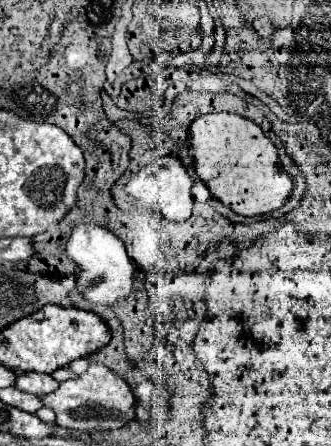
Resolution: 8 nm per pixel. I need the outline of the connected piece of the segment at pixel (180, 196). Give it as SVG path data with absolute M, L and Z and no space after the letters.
M162 156L156 162L144 166L140 172L136 172L124 186L126 194L130 194L134 198L134 204L150 204L152 210L158 210L166 220L172 222L184 222L190 218L192 212L192 178L186 172L186 168L182 166L182 162L174 156Z

